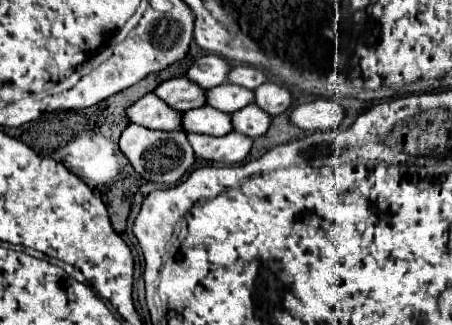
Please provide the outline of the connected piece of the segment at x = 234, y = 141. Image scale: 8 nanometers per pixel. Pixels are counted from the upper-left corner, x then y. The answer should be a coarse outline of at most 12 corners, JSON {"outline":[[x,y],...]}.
{"outline":[[240,132],[220,138],[188,134],[198,158],[242,162],[252,138]]}

